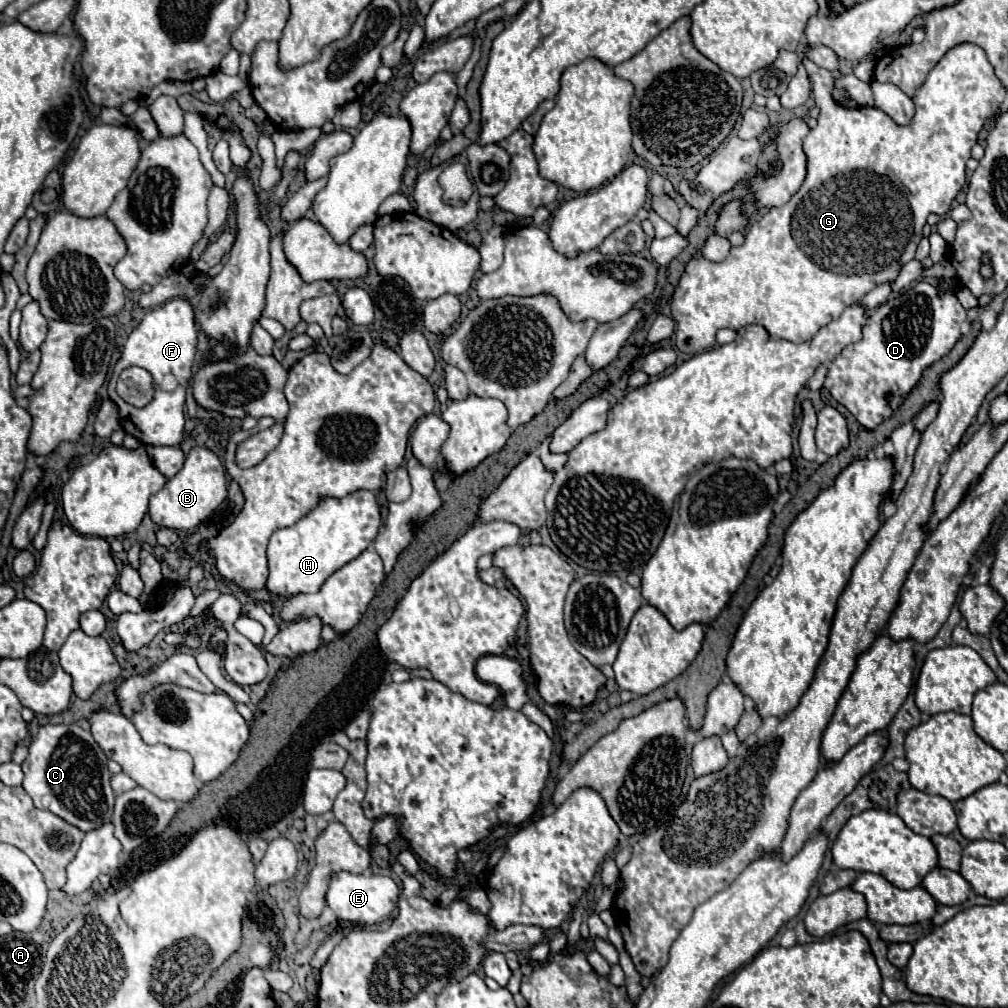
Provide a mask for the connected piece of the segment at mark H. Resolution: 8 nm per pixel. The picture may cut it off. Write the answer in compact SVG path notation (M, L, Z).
M359 489L347 497L323 497L295 525L277 529L267 547L269 579L267 589L291 597L297 593L317 593L325 579L345 563L361 555L377 537L381 525L379 503L367 489Z

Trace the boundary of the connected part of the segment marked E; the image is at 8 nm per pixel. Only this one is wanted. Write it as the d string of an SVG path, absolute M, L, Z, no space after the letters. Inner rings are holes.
M347 871L335 873L327 891L327 907L337 915L337 919L371 925L387 919L395 911L395 903L399 897L399 887L387 875L353 875Z

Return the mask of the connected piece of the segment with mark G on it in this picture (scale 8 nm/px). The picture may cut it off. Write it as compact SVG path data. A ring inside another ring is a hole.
M959 43L959 45L951 47L941 57L941 61L929 71L925 83L913 95L915 115L907 125L897 125L887 113L883 113L877 107L843 107L843 105L839 105L831 95L831 77L829 77L831 73L827 69L817 67L809 59L803 59L803 65L805 65L805 69L807 69L807 73L811 77L813 99L815 99L815 105L819 107L817 127L811 129L809 135L803 139L803 151L807 155L807 177L805 177L801 189L789 199L787 205L783 205L781 209L769 209L757 223L751 223L747 227L745 243L739 245L739 247L731 247L731 253L729 253L727 259L715 263L715 261L709 261L709 259L699 255L699 257L693 257L687 263L687 267L685 267L681 279L679 279L679 285L675 287L673 299L671 299L671 317L675 319L677 349L683 351L683 353L693 355L693 353L701 353L705 349L711 349L717 343L715 335L717 335L719 329L727 327L727 329L739 331L745 325L761 325L769 333L769 337L775 339L775 341L785 339L785 341L791 341L791 343L803 343L803 341L811 339L821 327L825 327L827 323L837 319L843 313L843 309L859 303L861 297L867 295L871 289L875 289L881 283L893 281L899 275L901 267L915 257L915 249L917 249L917 245L919 245L919 241L923 237L923 225L927 223L927 215L931 215L931 213L947 215L947 211L951 209L953 199L967 185L965 163L971 157L971 147L977 143L977 135L979 135L985 119L997 115L997 111L999 111L999 107L1001 107L1001 103L1003 103L1003 99L1007 95L1007 89L999 81L999 77L995 75L995 69L987 59L985 49L981 49L975 43Z

